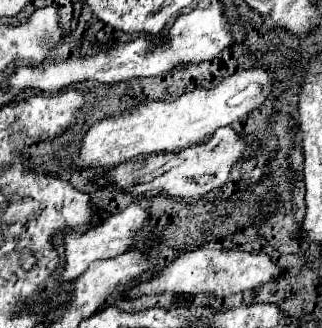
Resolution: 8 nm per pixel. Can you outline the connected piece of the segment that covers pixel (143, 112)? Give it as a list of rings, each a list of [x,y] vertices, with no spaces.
[[[251,68],[235,72],[229,78],[223,78],[215,88],[195,88],[179,96],[173,102],[147,102],[133,106],[121,116],[111,116],[95,122],[81,140],[79,150],[71,156],[71,166],[79,170],[91,168],[109,168],[119,162],[131,160],[141,154],[165,152],[165,150],[181,150],[189,144],[199,144],[213,136],[213,132],[221,126],[229,126],[241,116],[247,116],[253,108],[261,106],[261,102],[269,96],[275,74],[265,68]]]

